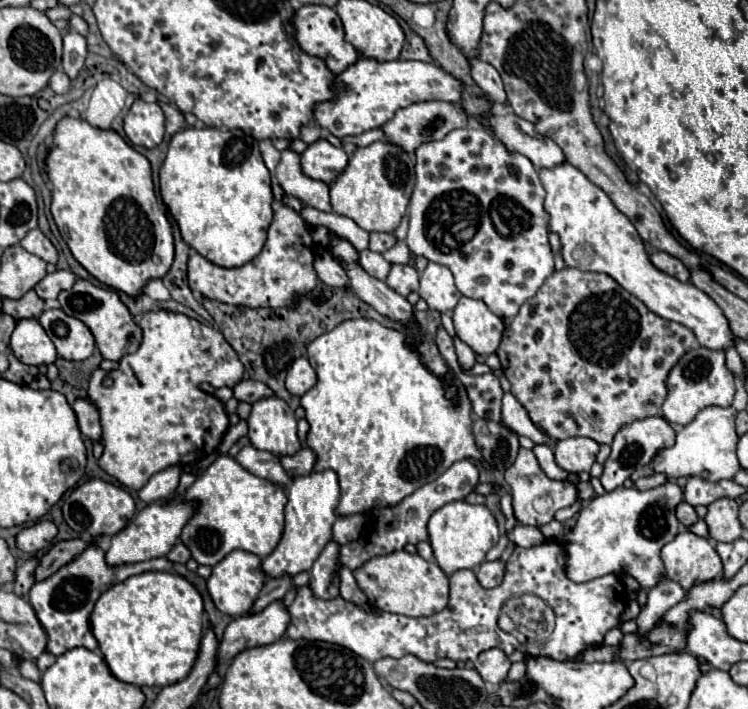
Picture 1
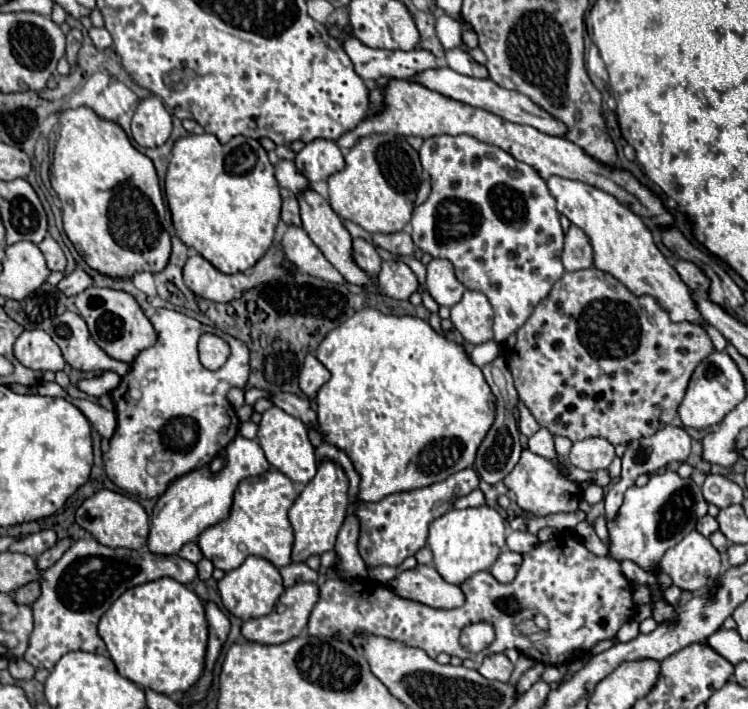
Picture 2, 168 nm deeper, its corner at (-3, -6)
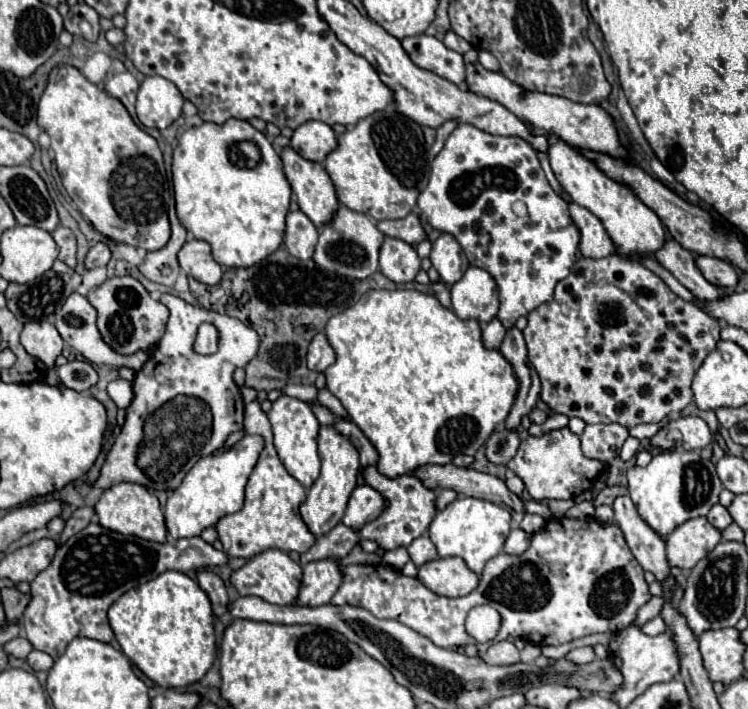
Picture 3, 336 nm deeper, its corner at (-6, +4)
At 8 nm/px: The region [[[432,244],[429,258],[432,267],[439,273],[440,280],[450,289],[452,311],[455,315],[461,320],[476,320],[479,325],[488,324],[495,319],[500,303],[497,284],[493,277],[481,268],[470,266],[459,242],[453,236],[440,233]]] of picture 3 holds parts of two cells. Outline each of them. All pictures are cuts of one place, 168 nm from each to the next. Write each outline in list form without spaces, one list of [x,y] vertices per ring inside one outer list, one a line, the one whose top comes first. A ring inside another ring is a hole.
[[[440,233],[432,244],[433,249],[429,255],[432,267],[437,270],[440,280],[447,287],[453,286],[455,282],[459,282],[460,277],[469,268],[470,264],[465,253],[459,242],[453,236],[445,233]]]
[[[469,265],[459,282],[449,289],[452,311],[461,320],[476,320],[482,325],[497,317],[500,306],[497,284],[483,269]]]

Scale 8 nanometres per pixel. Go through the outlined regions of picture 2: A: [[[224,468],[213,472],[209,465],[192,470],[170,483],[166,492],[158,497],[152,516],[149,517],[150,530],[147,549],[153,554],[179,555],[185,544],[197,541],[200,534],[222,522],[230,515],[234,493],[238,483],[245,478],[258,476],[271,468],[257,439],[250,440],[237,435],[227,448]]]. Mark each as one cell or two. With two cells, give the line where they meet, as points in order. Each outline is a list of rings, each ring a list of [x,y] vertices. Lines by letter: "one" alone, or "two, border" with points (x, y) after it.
A: one

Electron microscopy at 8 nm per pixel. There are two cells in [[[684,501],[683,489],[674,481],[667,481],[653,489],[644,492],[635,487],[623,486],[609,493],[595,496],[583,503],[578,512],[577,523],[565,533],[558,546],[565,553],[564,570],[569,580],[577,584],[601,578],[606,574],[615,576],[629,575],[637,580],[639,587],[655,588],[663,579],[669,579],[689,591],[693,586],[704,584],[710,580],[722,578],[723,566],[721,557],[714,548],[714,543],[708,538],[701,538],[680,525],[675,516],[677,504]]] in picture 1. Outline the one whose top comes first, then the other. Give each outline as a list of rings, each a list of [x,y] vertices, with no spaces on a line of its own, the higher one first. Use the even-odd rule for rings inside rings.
[[[667,481],[644,492],[621,486],[583,503],[577,523],[558,542],[565,553],[565,575],[569,580],[583,584],[606,574],[624,574],[635,578],[639,587],[655,588],[666,579],[661,549],[683,530],[675,516],[675,508],[682,501],[683,489],[674,481]]]
[[[683,528],[674,540],[661,549],[666,579],[677,582],[683,590],[722,578],[721,557],[708,538],[701,538]]]

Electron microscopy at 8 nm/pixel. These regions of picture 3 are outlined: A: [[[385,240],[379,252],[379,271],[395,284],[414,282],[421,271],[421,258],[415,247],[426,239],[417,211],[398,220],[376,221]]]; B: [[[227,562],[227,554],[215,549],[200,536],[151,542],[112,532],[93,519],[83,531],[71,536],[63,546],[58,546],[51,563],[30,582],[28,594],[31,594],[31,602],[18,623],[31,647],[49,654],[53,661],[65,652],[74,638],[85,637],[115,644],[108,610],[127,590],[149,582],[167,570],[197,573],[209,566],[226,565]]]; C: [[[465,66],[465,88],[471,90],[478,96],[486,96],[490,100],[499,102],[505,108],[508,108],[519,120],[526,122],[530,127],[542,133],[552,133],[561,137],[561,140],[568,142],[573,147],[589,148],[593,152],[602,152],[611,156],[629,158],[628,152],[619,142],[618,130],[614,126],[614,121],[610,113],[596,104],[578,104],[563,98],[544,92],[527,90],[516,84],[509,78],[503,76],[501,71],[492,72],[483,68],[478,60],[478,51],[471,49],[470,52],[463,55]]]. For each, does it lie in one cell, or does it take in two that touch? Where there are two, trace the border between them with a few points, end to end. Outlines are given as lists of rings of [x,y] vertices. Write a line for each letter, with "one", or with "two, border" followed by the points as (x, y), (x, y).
A: two, border (386, 237), (402, 239), (414, 247)
B: one
C: one

